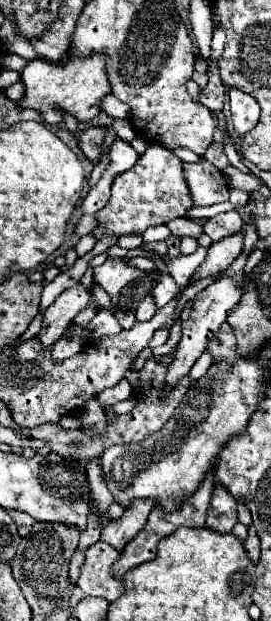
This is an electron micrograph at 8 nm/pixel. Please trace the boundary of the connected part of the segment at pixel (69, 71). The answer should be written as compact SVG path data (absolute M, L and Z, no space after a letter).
M66 58L64 66L52 66L44 60L32 60L20 72L20 80L24 82L24 98L18 102L22 108L36 110L42 120L50 126L64 120L64 114L74 116L78 122L92 120L100 114L100 100L110 94L108 76L104 72L104 58Z

